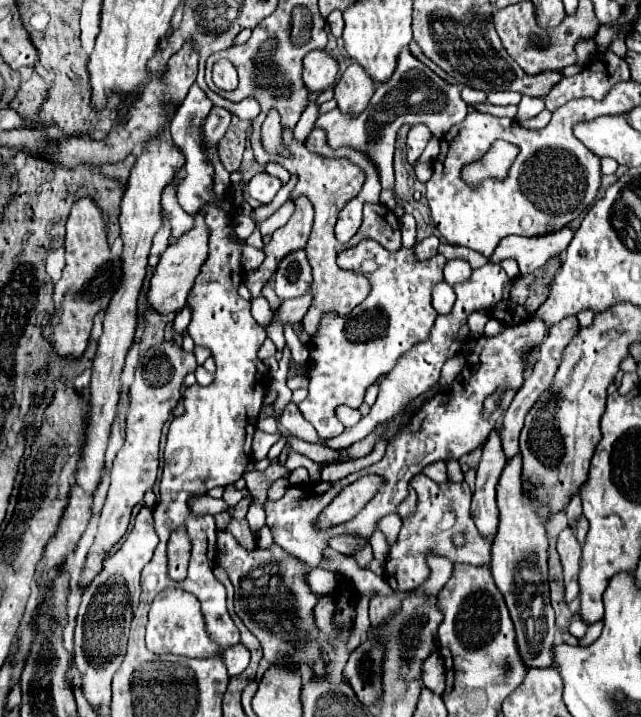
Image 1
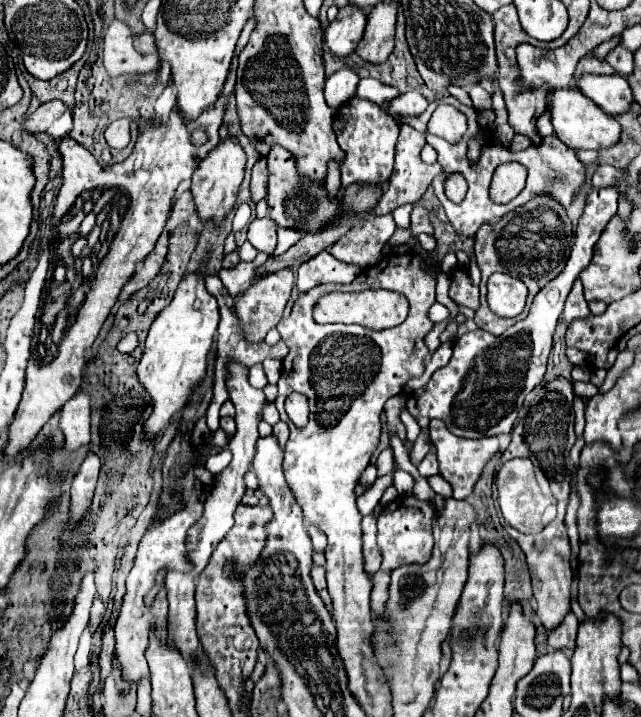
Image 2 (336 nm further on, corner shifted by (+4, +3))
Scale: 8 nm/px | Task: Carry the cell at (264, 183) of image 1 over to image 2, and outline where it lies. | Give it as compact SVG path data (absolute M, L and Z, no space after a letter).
M255 218L251 224L249 224L249 234L247 234L247 240L259 250L259 252L265 252L265 254L273 254L275 250L275 244L277 244L277 224L271 220L271 218Z

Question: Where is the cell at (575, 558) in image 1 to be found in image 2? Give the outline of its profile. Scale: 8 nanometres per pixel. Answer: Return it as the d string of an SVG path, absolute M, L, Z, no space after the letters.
M567 612L567 616L563 618L563 624L559 624L559 628L553 628L549 632L549 646L559 650L559 648L571 648L575 646L575 636L577 636L577 618L573 612Z

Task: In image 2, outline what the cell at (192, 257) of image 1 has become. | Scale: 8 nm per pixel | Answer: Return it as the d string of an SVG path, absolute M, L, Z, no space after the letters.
M235 138L221 140L215 150L209 152L205 160L201 160L199 168L193 174L191 194L197 208L197 214L203 222L223 222L223 218L233 210L237 200L237 190L243 180L243 166L245 166L245 152L237 144Z

